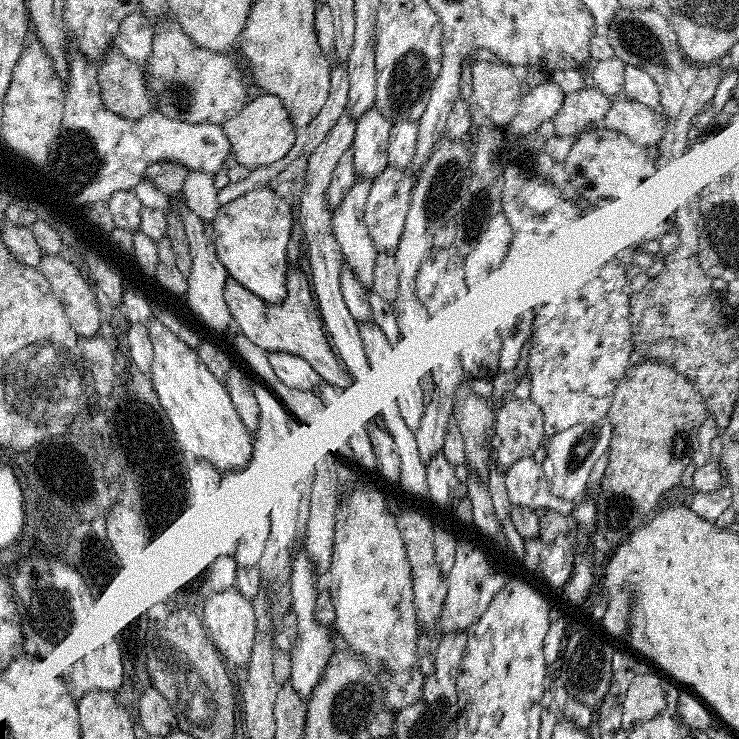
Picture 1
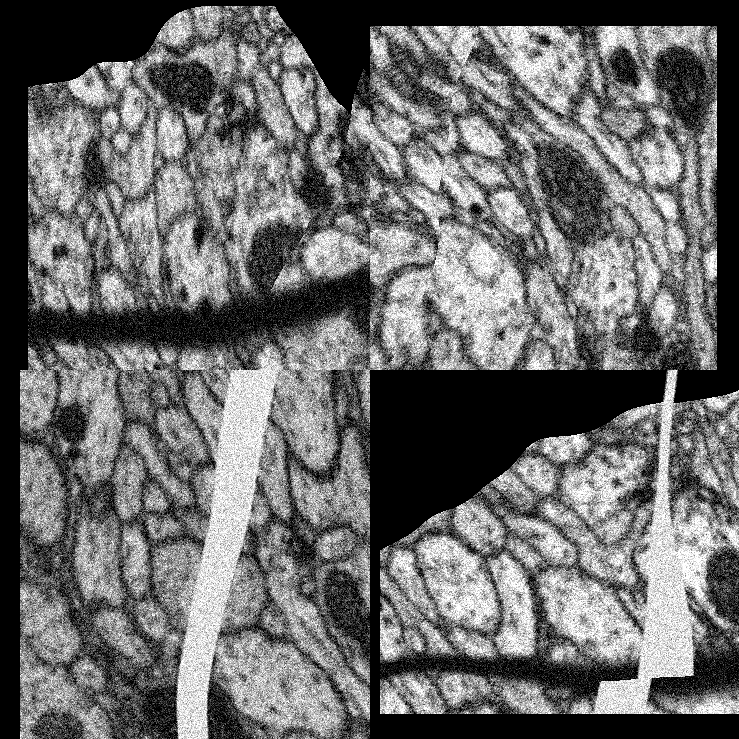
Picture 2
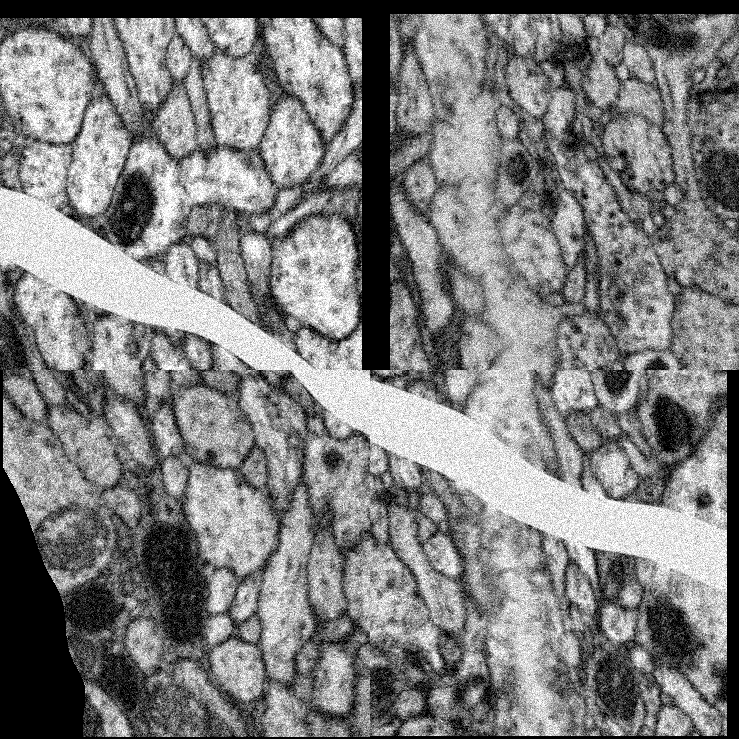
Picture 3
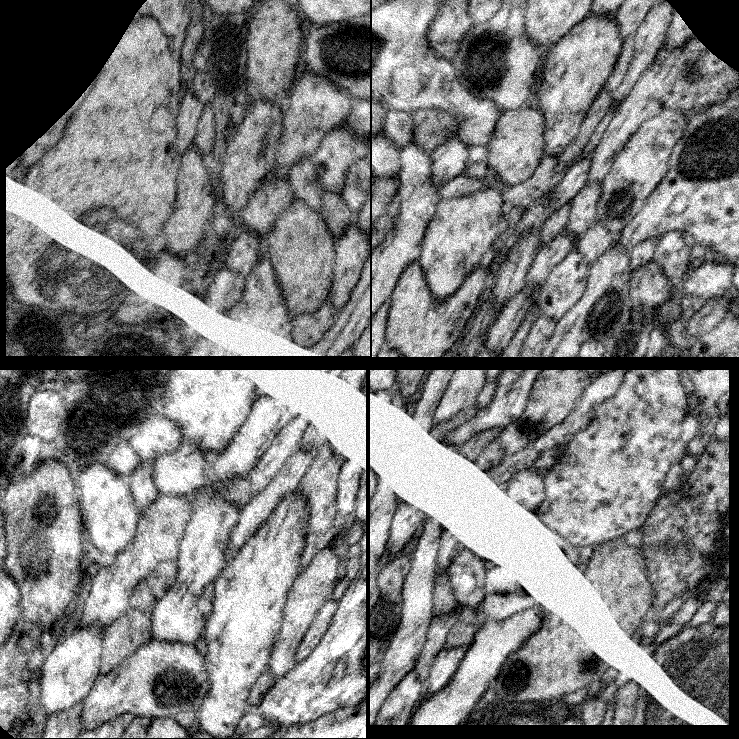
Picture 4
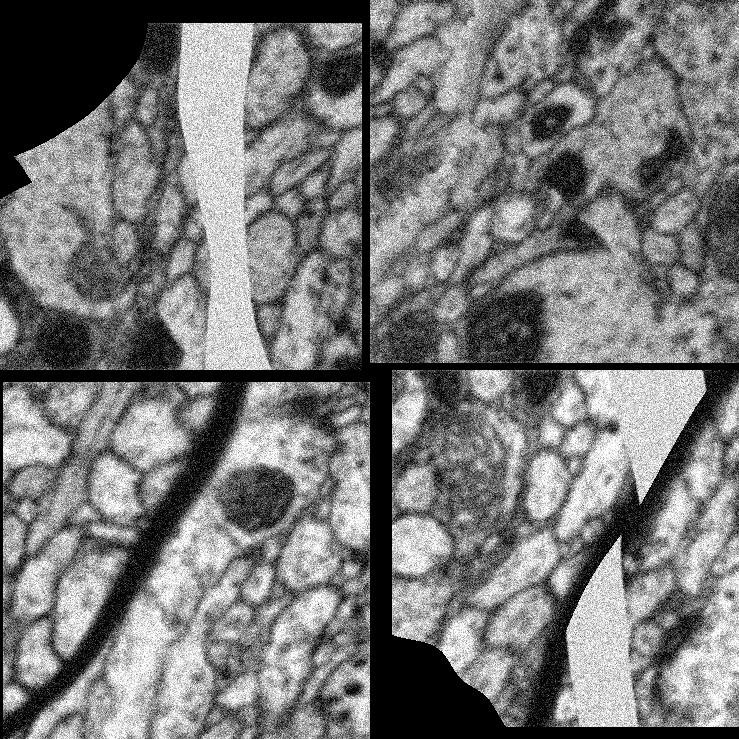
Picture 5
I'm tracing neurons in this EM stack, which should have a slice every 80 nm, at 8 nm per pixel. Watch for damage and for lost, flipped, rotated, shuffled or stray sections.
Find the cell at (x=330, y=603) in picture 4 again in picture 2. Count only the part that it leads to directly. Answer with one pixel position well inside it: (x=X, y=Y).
(x=510, y=209)

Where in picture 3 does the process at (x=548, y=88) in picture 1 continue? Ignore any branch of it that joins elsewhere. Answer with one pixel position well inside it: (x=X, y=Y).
(x=635, y=299)

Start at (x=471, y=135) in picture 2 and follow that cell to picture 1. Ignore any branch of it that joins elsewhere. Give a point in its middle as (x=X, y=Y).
(x=442, y=477)

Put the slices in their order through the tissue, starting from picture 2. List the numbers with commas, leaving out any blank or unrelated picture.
2, 5, 3, 1, 4

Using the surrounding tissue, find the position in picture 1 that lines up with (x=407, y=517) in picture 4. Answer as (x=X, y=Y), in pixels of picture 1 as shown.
(x=438, y=457)

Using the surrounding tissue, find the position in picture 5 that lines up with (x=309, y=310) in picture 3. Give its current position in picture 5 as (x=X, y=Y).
(x=71, y=609)

